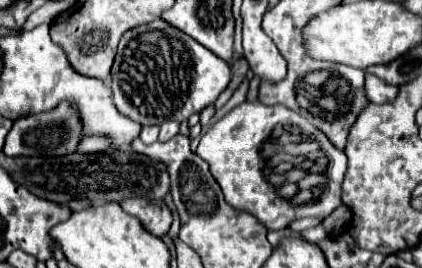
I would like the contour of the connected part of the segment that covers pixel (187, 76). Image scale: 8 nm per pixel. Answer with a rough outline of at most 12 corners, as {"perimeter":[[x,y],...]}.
{"perimeter":[[159,18],[121,38],[113,104],[141,126],[215,104],[231,68]]}

